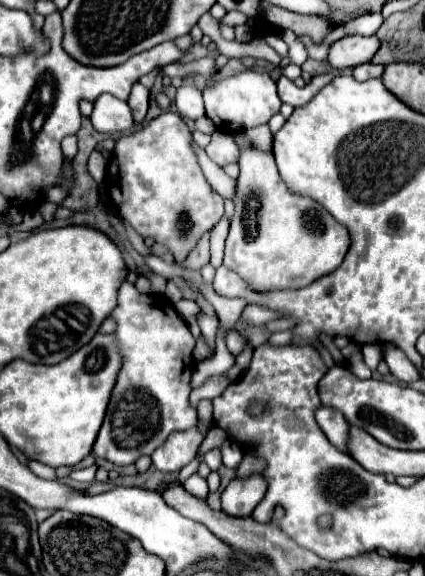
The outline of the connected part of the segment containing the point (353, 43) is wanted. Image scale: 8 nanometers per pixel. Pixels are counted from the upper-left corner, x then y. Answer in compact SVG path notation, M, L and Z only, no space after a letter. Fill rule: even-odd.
M362 35L344 37L330 47L328 63L338 69L356 67L356 65L368 63L374 57L374 53L378 51L378 47L380 47L380 39L376 35L372 35L372 37L362 37Z

